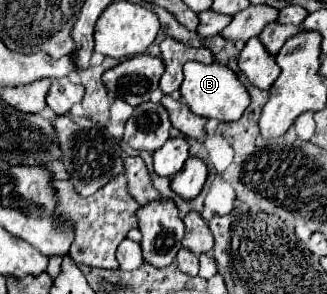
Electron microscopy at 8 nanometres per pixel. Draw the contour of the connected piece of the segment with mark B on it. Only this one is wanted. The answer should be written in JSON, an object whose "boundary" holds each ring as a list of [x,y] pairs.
{"boundary":[[[186,62],[184,64],[184,82],[180,86],[182,102],[198,116],[216,118],[222,122],[238,120],[250,104],[250,94],[246,86],[238,80],[238,76],[224,64],[202,64],[202,62]]]}

